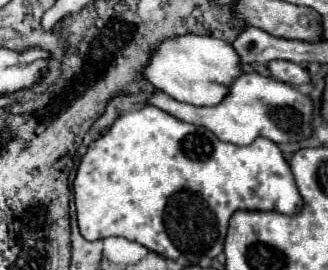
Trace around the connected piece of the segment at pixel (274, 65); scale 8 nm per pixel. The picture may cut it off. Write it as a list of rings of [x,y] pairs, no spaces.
[[[270,60],[268,64],[268,72],[274,80],[280,80],[280,82],[286,82],[286,84],[306,84],[310,80],[306,68],[302,68],[300,64],[294,64],[294,62],[288,62],[288,60]]]

